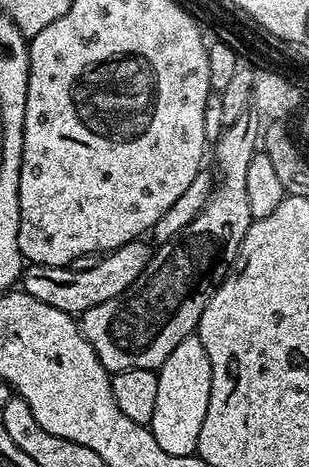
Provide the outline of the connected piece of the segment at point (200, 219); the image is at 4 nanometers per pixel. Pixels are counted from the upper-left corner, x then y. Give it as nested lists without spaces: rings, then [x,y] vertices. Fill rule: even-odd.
[[[245,115],[237,119],[237,123],[226,126],[223,133],[213,144],[215,165],[219,168],[218,180],[214,182],[211,198],[205,207],[189,223],[185,231],[181,231],[173,240],[162,242],[152,252],[151,261],[145,271],[121,295],[113,299],[105,299],[105,303],[97,303],[97,307],[89,307],[89,311],[81,314],[81,328],[85,339],[97,351],[97,359],[106,367],[107,372],[114,375],[130,369],[162,370],[165,359],[181,343],[181,339],[191,337],[199,328],[199,320],[209,303],[215,286],[220,285],[235,262],[237,251],[241,247],[241,239],[245,239],[245,231],[249,231],[252,223],[249,211],[249,195],[245,191],[245,175],[249,172],[249,159],[257,152],[257,142],[261,137],[261,129]]]

